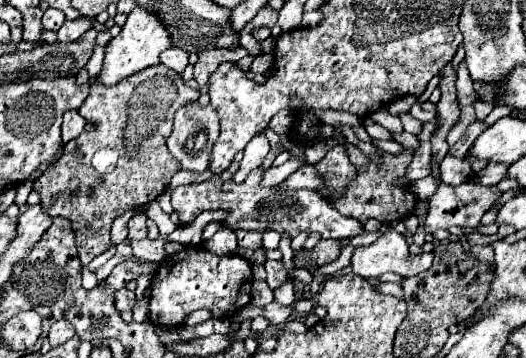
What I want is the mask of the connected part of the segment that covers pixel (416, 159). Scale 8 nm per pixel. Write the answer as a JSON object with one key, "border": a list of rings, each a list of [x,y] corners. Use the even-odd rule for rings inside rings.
{"border":[[[435,121],[423,123],[423,131],[419,133],[421,147],[413,155],[413,161],[409,163],[409,169],[407,169],[407,175],[405,175],[407,181],[415,181],[415,179],[427,177],[431,173],[431,143],[429,143],[429,137],[431,137],[433,129],[435,129]]]}

